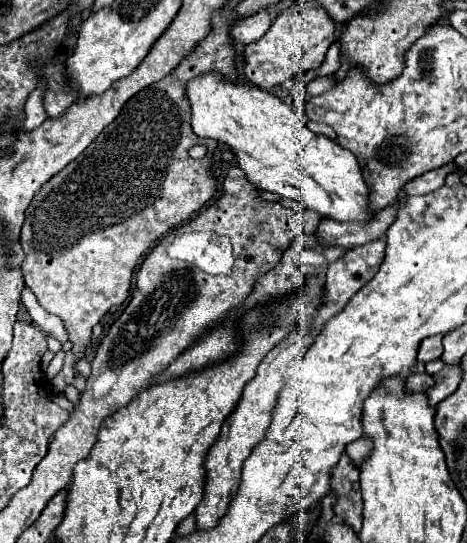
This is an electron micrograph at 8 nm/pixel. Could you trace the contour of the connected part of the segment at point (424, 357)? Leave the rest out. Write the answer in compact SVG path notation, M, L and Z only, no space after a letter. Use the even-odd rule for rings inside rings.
M432 335L432 337L428 337L420 343L418 361L428 363L428 361L434 361L434 359L440 359L442 351L444 351L442 349L442 335Z

